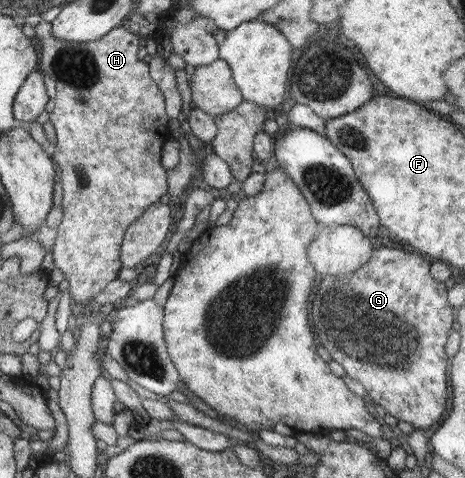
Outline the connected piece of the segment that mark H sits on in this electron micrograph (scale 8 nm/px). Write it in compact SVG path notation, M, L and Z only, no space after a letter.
M43 20L33 27L34 36L41 40L39 72L47 74L56 84L54 107L48 114L48 121L55 131L55 144L47 144L47 149L59 168L63 218L56 228L51 254L53 266L67 279L74 309L80 314L109 280L117 278L121 268L120 244L125 230L143 214L145 207L165 195L167 181L160 163L160 152L163 142L172 137L167 128L163 95L149 76L148 64L137 60L141 41L136 34L119 26L97 40L76 43L55 39L51 35L51 23Z

